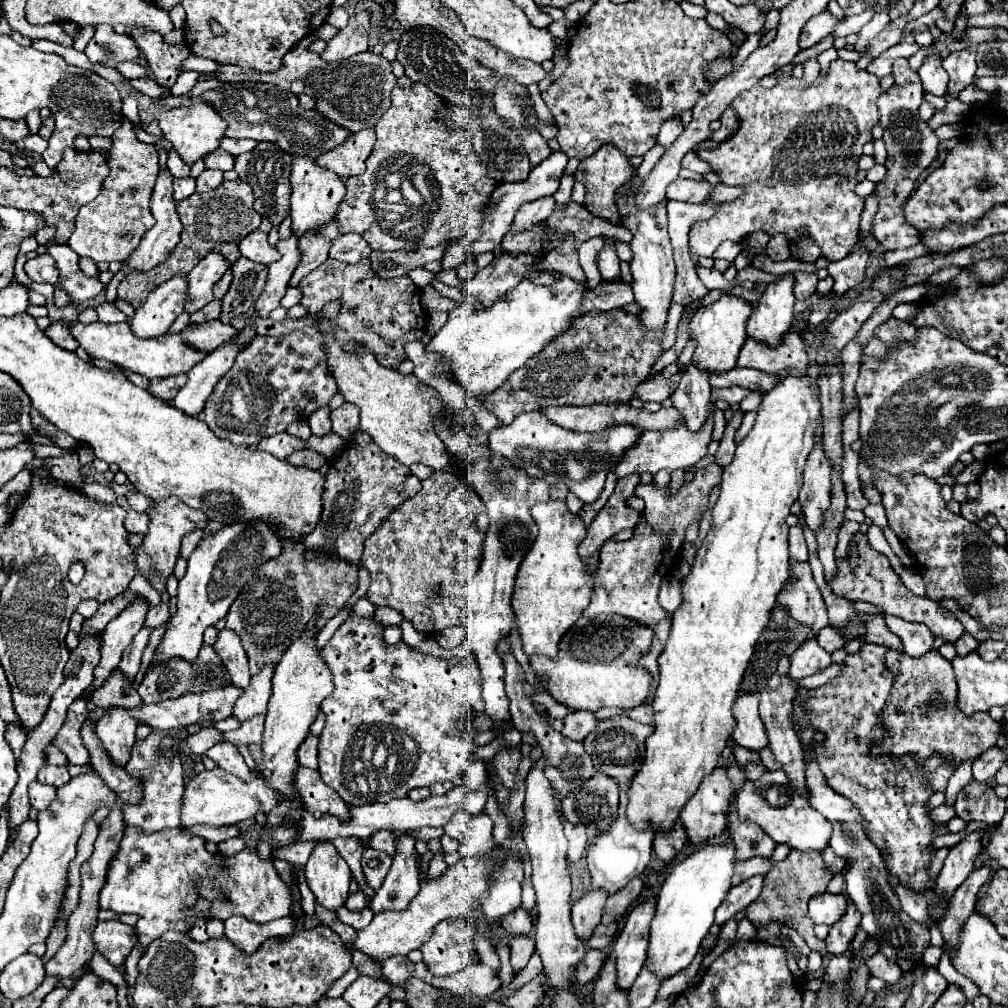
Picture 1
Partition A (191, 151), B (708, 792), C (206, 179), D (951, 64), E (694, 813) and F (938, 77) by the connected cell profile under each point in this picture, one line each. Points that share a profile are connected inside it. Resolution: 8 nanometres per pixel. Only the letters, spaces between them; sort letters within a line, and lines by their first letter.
A
B E
C
D
F

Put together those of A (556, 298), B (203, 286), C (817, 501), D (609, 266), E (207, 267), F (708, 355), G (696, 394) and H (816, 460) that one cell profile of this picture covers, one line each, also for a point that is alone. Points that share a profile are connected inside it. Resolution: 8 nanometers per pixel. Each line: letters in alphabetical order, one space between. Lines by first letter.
A
B E
C H
D
F
G

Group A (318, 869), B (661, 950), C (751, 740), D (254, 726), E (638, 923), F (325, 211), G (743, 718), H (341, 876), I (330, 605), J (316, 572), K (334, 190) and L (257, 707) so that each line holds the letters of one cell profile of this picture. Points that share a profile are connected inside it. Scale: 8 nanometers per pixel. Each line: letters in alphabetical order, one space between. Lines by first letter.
A H
B
C G
D
E
F K
I J
L

